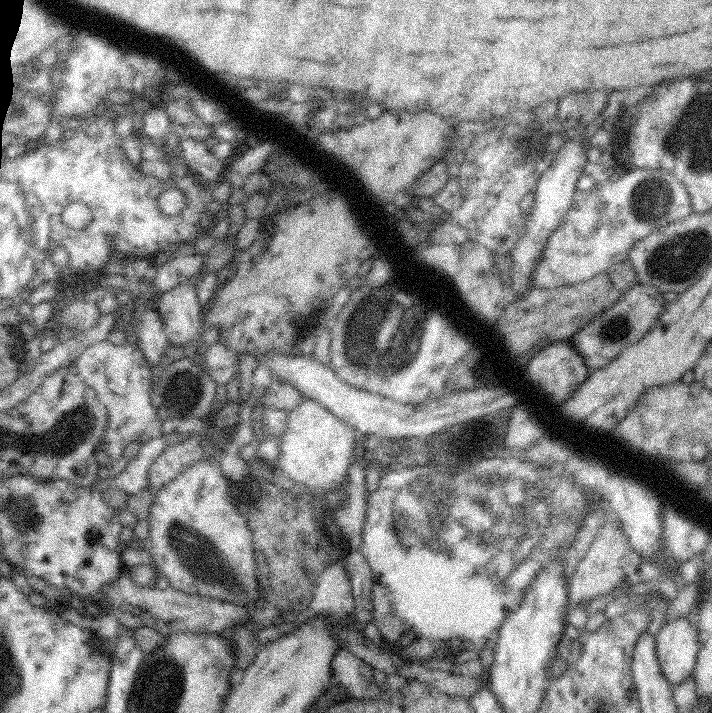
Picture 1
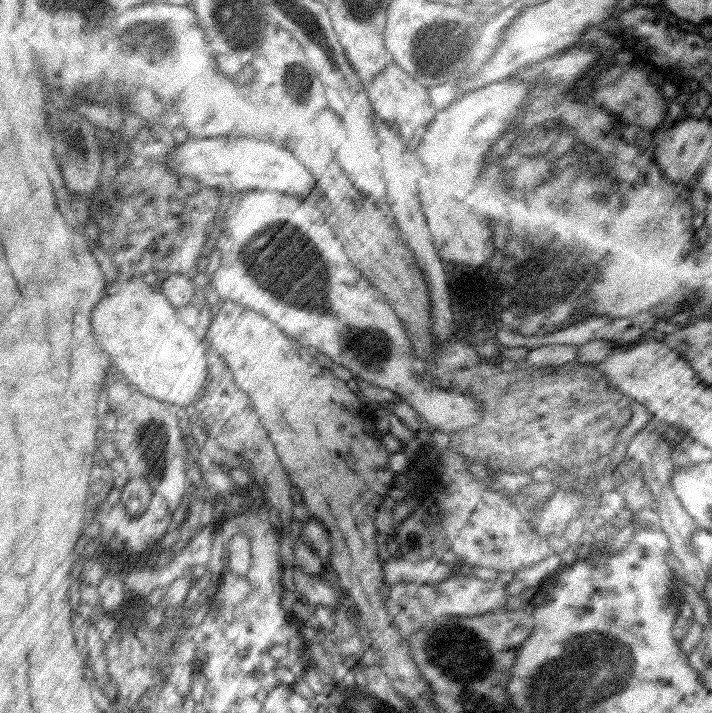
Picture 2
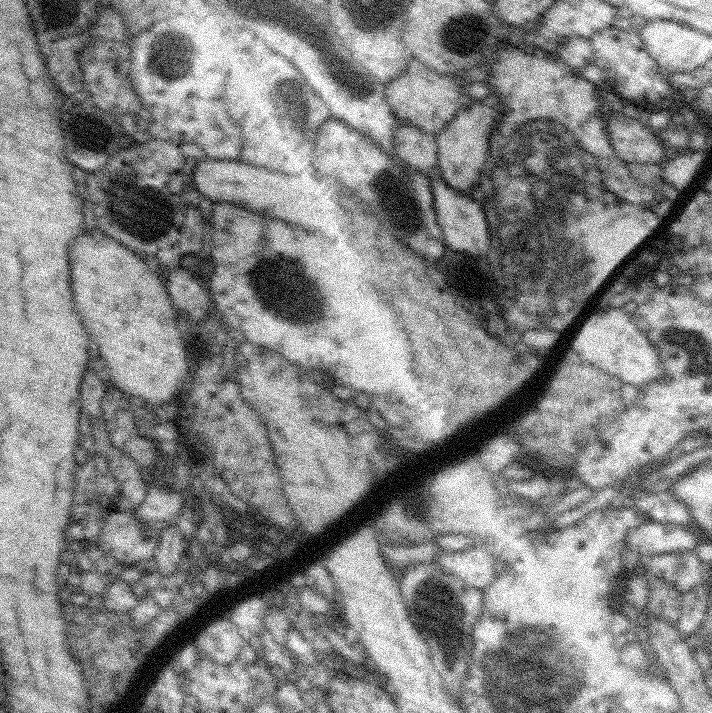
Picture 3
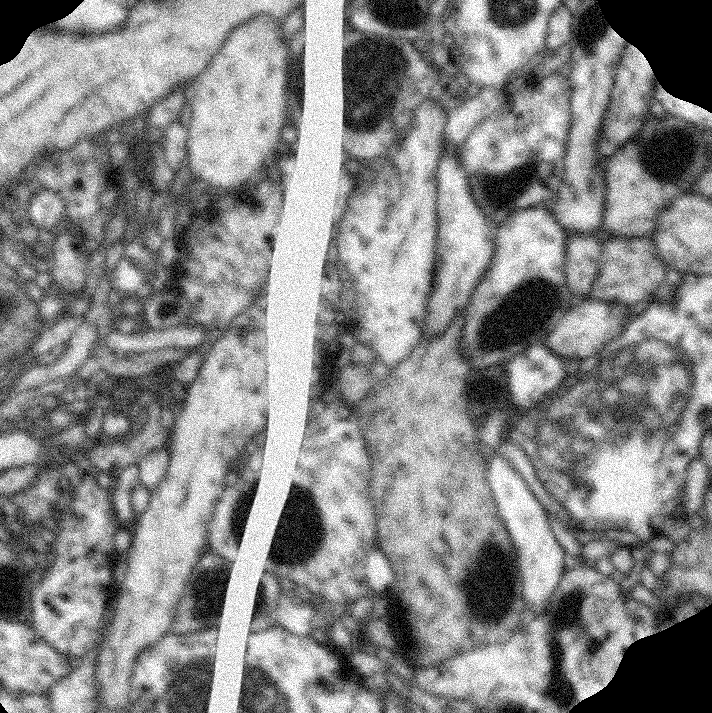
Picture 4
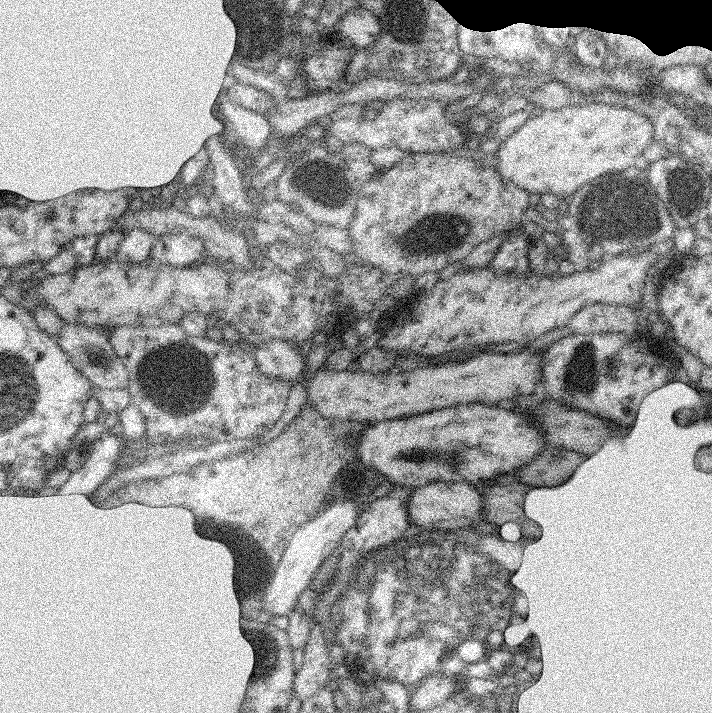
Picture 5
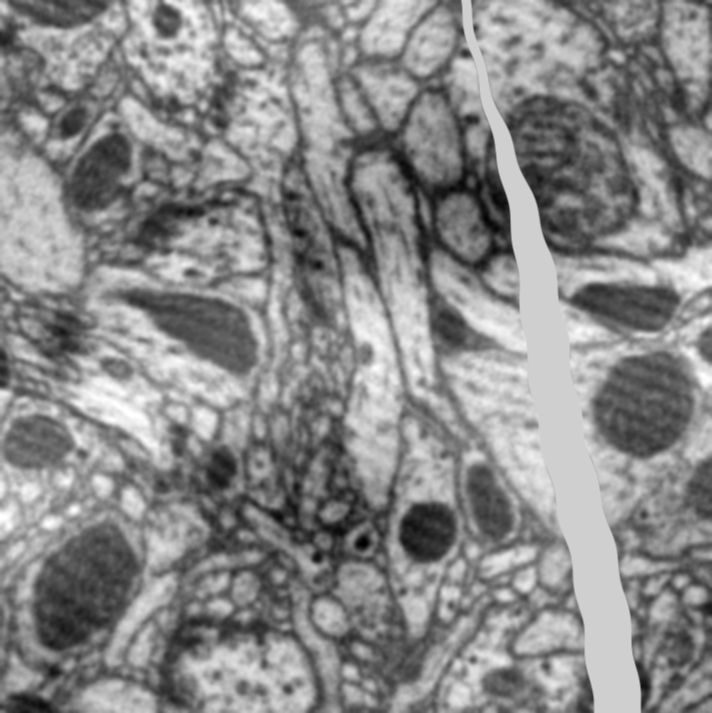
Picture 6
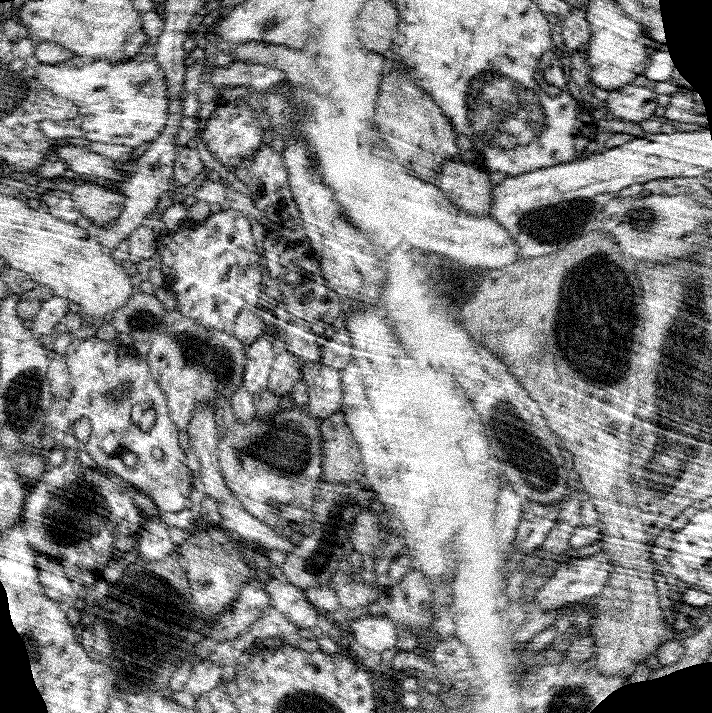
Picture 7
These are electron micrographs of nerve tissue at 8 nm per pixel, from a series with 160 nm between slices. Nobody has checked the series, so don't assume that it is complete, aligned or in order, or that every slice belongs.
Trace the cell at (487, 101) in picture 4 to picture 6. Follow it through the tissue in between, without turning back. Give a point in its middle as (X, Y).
(221, 163)

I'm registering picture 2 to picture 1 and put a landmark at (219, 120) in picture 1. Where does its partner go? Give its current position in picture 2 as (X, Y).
(177, 525)

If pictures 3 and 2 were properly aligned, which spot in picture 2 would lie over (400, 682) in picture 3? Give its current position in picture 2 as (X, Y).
(407, 709)

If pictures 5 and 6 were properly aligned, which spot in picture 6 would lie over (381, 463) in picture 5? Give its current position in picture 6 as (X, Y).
(420, 286)

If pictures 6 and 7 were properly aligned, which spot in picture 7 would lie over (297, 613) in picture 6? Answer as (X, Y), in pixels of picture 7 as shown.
(351, 636)

